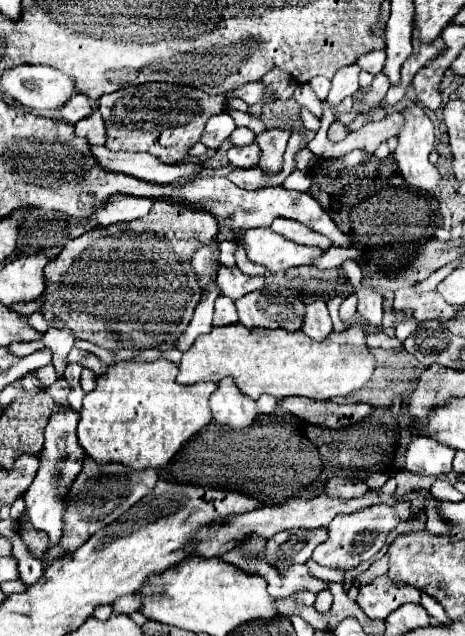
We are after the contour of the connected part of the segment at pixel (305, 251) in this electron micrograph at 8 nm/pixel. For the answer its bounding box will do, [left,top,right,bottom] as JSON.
[235,228,323,272]

